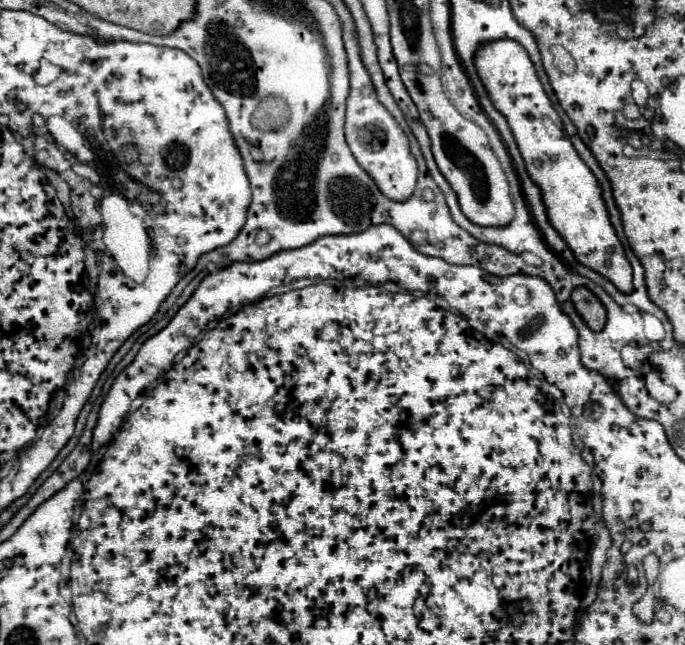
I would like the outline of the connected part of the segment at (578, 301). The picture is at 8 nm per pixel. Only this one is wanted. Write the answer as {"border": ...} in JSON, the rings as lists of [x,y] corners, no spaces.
{"border":[[[576,287],[572,291],[572,303],[576,311],[582,315],[586,325],[594,331],[600,331],[606,323],[606,309],[600,303],[600,299],[586,287]]]}

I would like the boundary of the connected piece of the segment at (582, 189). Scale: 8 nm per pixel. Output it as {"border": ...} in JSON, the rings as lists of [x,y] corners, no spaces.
{"border":[[[500,39],[482,45],[476,53],[474,63],[494,107],[508,119],[532,181],[542,189],[542,199],[552,227],[562,235],[562,239],[568,243],[582,265],[604,275],[622,293],[630,293],[632,267],[610,223],[600,183],[596,183],[596,177],[592,175],[592,171],[588,171],[588,165],[576,155],[576,151],[572,151],[572,143],[568,143],[568,137],[562,131],[554,135],[550,133],[550,125],[562,129],[562,121],[554,111],[548,95],[544,93],[544,87],[526,49],[512,39]]]}

